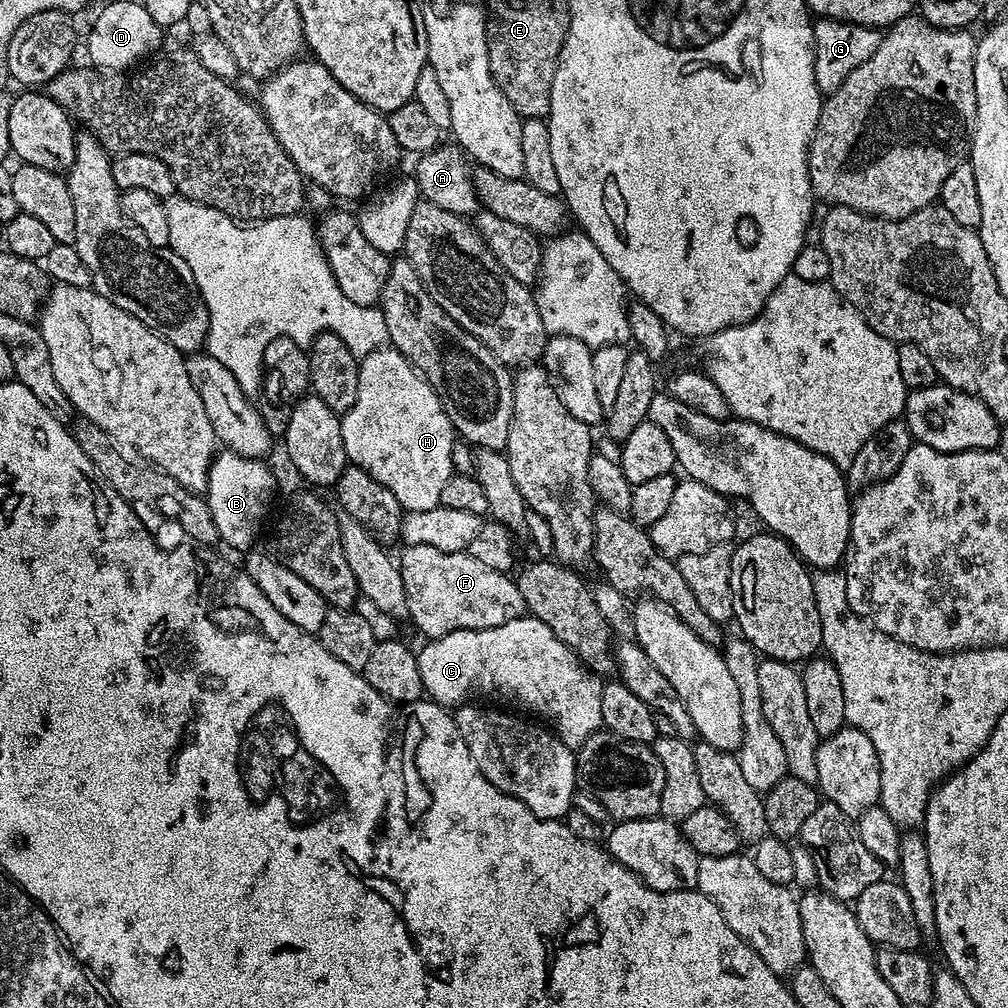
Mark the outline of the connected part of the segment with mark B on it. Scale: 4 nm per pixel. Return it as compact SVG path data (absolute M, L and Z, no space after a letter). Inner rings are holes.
M224 450L217 453L208 471L206 499L217 537L238 552L249 551L255 545L274 490L274 478L265 466L261 460Z

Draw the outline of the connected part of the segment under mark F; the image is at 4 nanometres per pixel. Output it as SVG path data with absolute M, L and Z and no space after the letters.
M407 545L404 550L398 556L398 565L405 586L407 619L424 638L458 630L486 630L525 615L522 590L509 573L490 570L466 550L447 553L426 545Z

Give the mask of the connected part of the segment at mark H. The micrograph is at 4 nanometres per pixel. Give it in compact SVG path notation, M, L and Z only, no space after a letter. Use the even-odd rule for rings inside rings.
M385 346L360 360L358 398L354 398L354 406L340 416L340 425L349 465L366 470L368 476L382 482L382 486L398 498L405 513L434 510L440 506L442 489L454 474L451 464L454 429L436 391L401 352Z

